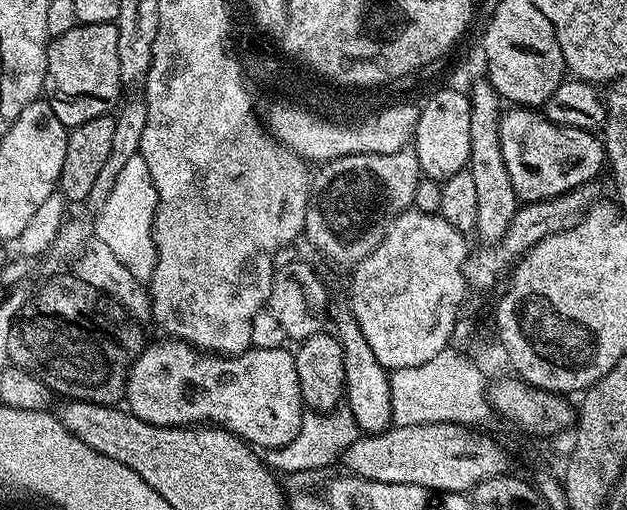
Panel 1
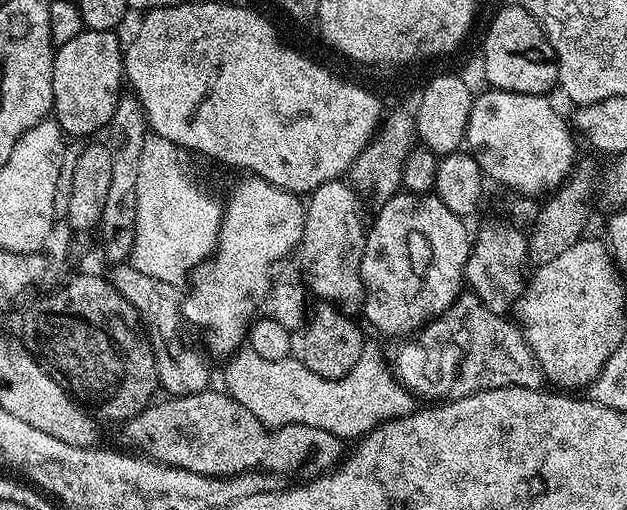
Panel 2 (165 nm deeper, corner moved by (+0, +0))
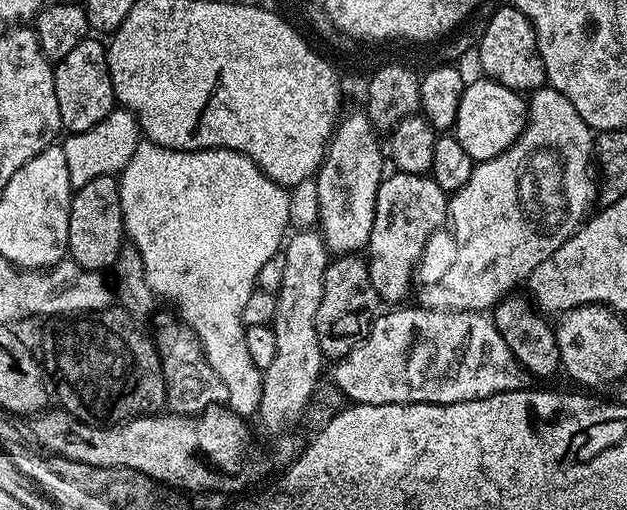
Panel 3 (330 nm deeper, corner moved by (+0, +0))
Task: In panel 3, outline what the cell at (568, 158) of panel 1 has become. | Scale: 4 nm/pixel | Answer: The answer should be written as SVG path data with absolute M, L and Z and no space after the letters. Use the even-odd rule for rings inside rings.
M483 78L465 87L462 102L458 102L454 135L473 162L489 160L502 154L519 138L528 117L528 106L521 93L502 86L496 80Z

